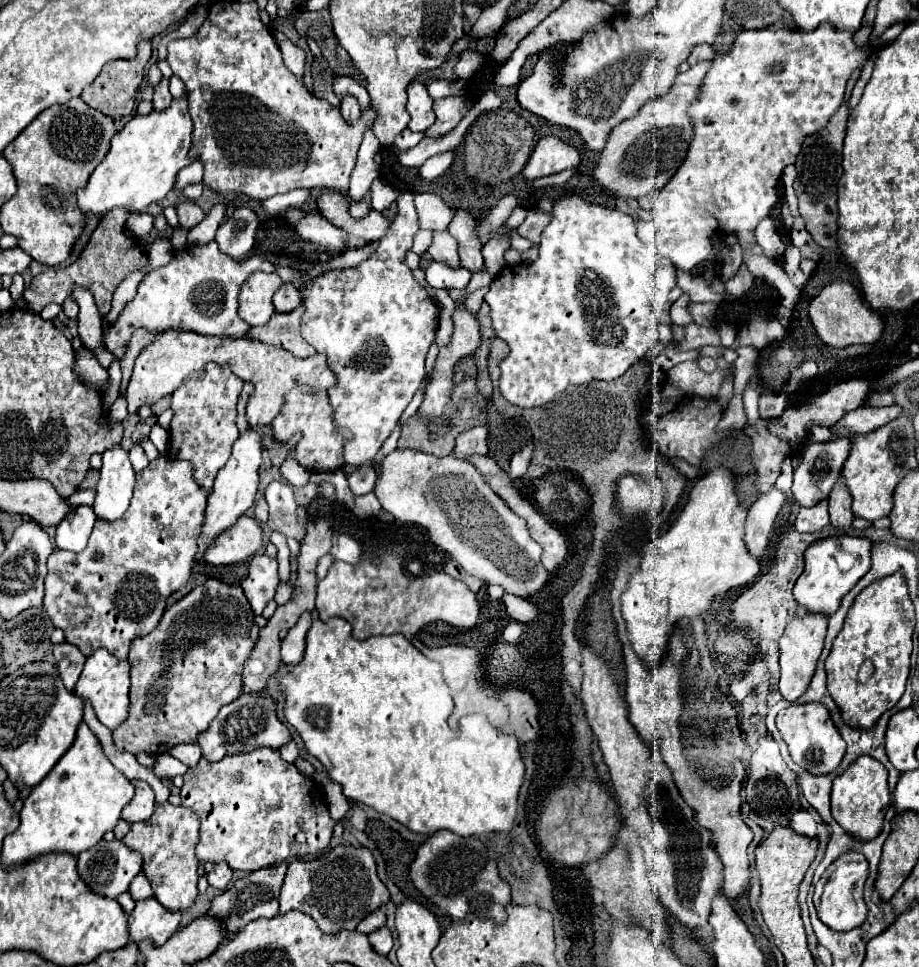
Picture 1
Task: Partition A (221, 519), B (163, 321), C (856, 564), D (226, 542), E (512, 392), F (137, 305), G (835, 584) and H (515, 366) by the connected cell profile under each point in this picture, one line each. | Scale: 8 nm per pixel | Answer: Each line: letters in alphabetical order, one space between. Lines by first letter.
A
B F
C G
D
E H

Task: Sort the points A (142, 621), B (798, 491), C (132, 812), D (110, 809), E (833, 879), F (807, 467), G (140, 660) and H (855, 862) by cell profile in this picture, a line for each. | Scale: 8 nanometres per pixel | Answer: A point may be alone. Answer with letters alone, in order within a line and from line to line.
A
B F
C
D
E H
G

